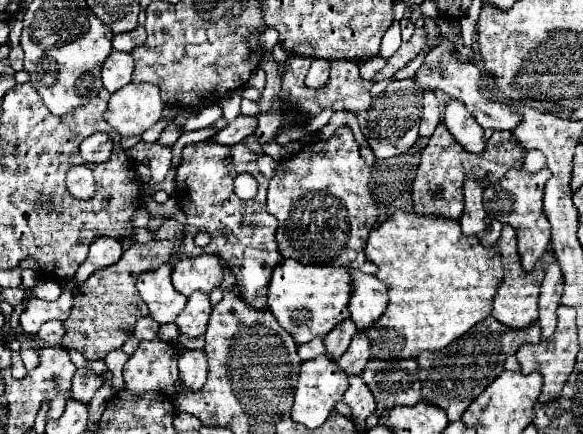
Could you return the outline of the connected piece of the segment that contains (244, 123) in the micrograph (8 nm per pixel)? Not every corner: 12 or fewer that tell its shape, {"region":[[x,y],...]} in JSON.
{"region":[[237,116],[211,140],[233,146],[255,134],[257,118]]}

